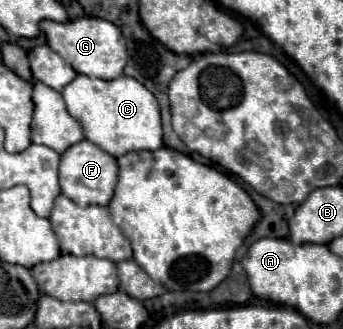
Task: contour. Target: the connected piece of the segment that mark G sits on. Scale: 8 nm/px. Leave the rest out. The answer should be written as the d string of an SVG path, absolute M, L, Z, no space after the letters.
M81 16L69 22L43 20L41 30L45 32L47 44L79 74L97 76L103 80L111 80L123 74L123 68L127 64L127 44L125 44L125 36L113 22L93 16Z

